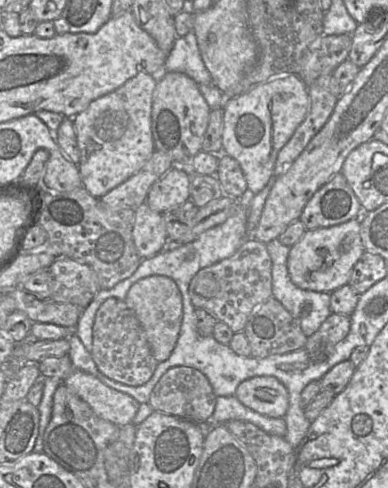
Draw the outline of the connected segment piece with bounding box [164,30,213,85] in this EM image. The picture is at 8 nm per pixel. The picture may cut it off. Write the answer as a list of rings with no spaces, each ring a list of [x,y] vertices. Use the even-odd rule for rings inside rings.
[[[193,30],[176,38],[172,50],[167,55],[164,71],[186,74],[197,84],[213,84]]]

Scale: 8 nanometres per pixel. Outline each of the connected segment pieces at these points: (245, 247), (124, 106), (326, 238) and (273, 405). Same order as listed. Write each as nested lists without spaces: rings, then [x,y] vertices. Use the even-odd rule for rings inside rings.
[[[248,239],[231,257],[200,269],[189,285],[189,296],[195,308],[212,314],[225,323],[233,333],[243,332],[251,314],[272,296],[272,260],[267,245],[256,239]],[[211,273],[221,285],[221,291],[214,298],[204,298],[195,288],[199,279]]]
[[[140,72],[72,117],[80,150],[77,166],[82,186],[94,197],[100,198],[131,177],[155,151],[151,112],[157,81],[158,75]]]
[[[360,218],[330,227],[306,230],[302,238],[290,248],[287,267],[292,282],[304,290],[332,293],[348,284],[356,262],[365,252]]]
[[[257,376],[242,381],[235,396],[251,410],[272,418],[284,418],[289,407],[287,389],[272,376]]]

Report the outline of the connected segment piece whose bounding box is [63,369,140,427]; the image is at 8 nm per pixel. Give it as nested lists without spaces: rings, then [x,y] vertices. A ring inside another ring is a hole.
[[[73,370],[63,382],[85,401],[100,418],[121,427],[131,424],[140,404],[132,396],[102,383],[95,376],[81,370]]]

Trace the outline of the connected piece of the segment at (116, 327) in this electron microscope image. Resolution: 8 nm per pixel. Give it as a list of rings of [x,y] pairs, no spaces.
[[[115,297],[106,299],[96,313],[91,355],[101,373],[128,386],[148,382],[158,365],[138,318],[124,300]]]

